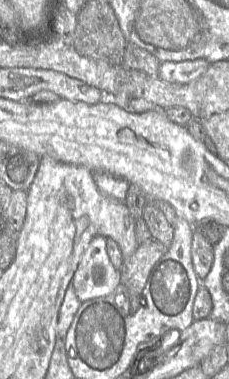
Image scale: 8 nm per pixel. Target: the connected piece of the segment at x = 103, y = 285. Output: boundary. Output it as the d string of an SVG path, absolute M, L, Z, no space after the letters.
M95 236L82 255L72 278L81 303L110 295L120 284L120 271L111 263L106 237Z

